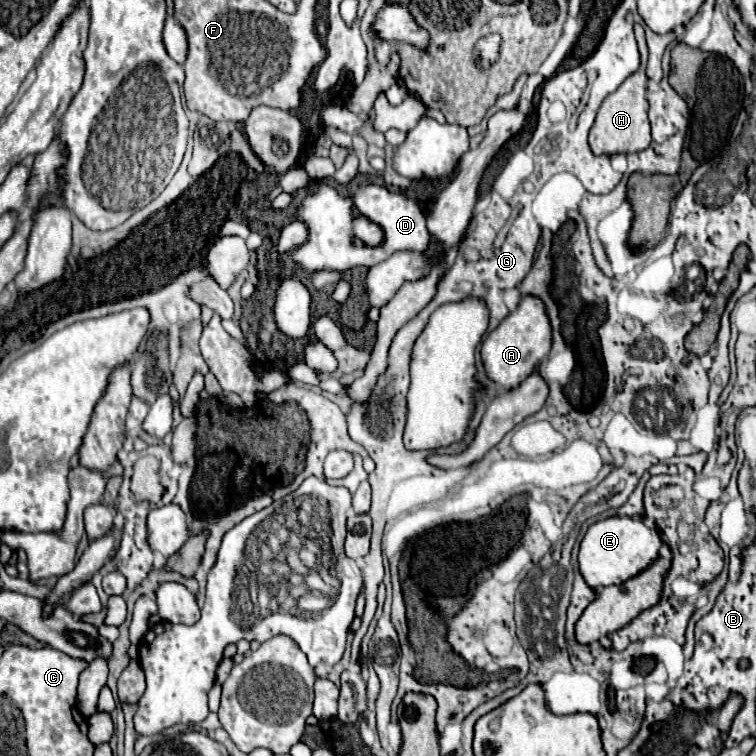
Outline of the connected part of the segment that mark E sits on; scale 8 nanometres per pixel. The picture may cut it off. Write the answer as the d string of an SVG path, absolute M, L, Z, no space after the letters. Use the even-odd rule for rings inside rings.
M608 517L596 521L588 527L580 551L578 551L578 569L592 589L600 589L606 585L620 585L644 571L656 557L662 539L654 527L648 527L642 519L634 517Z

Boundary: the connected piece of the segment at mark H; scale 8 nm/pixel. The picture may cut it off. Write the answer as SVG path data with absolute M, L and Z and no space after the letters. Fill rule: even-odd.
M634 25L634 35L640 49L640 69L630 75L612 95L608 95L596 115L596 121L590 129L590 149L594 155L616 155L616 153L634 153L650 145L650 121L648 121L648 99L646 99L646 59L648 47L644 41L642 25Z

